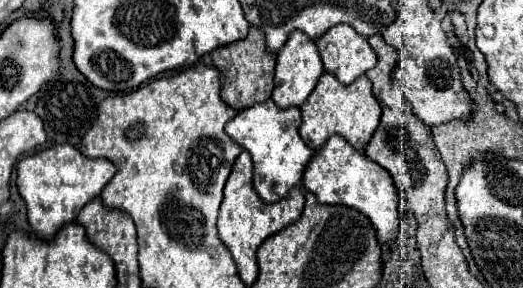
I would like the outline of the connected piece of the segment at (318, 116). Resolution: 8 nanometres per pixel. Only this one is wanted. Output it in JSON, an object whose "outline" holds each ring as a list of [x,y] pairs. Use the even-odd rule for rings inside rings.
{"outline":[[[324,73],[318,79],[316,89],[310,93],[308,101],[300,107],[302,111],[302,125],[300,125],[300,137],[312,151],[320,151],[324,143],[332,135],[344,137],[356,151],[364,153],[378,123],[380,123],[380,105],[376,97],[372,95],[372,83],[366,75],[358,77],[352,85],[340,85],[334,75]]]}

